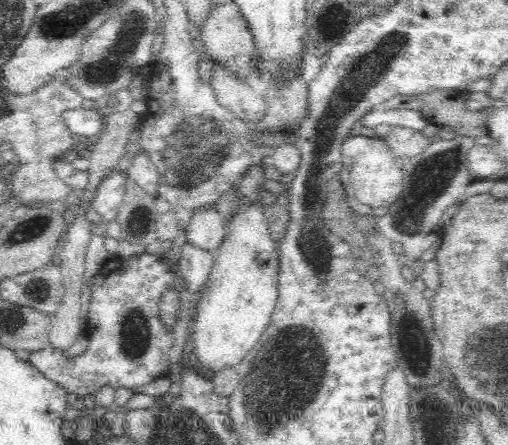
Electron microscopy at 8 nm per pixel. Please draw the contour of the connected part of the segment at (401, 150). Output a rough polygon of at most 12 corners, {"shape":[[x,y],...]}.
{"shape":[[393,126],[383,141],[403,160],[423,152],[431,138]]}

